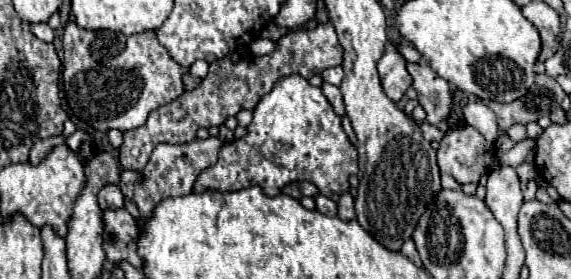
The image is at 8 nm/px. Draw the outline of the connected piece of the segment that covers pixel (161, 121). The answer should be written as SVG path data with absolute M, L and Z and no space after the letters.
M326 22L326 24L318 24L312 30L288 32L286 36L282 36L278 40L276 50L266 56L248 56L248 58L240 58L238 62L232 62L230 56L214 60L210 64L208 76L200 82L200 86L196 86L192 92L184 92L182 96L174 98L170 104L164 104L164 106L152 110L144 126L124 132L124 142L118 150L120 166L124 170L140 172L146 166L156 144L160 144L160 142L166 142L166 144L192 142L192 140L196 140L198 128L222 126L226 122L226 118L236 116L240 110L254 110L260 100L260 92L262 92L262 96L268 94L274 88L274 84L280 80L280 76L284 78L290 74L300 74L304 78L312 78L316 74L322 74L326 68L340 66L342 54L344 54L344 50L338 42L336 30L334 30L332 22Z

